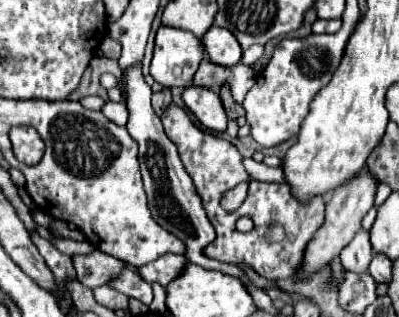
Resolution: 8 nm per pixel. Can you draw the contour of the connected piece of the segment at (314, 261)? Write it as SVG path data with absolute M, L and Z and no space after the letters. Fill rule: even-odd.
M363 168L357 176L353 176L349 182L343 182L341 188L333 190L333 194L325 202L325 224L315 232L313 240L307 244L305 260L303 260L303 272L301 276L307 276L311 272L317 272L321 266L325 266L329 260L339 256L341 248L349 244L349 240L355 236L355 232L361 228L361 218L373 208L375 194L377 194L377 178L369 168Z

